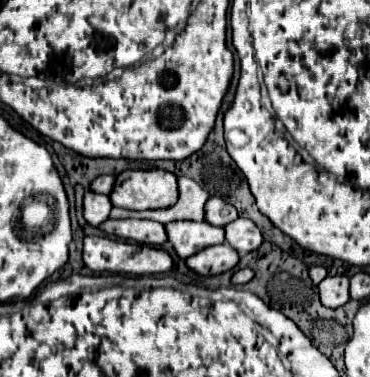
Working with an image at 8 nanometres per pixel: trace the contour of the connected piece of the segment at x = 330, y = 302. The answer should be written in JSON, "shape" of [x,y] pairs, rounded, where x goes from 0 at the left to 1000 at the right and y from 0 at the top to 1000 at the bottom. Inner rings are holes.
{"shape":[[[884,732],[862,753],[868,806],[884,817],[916,817],[943,796],[943,737],[938,732]]]}

